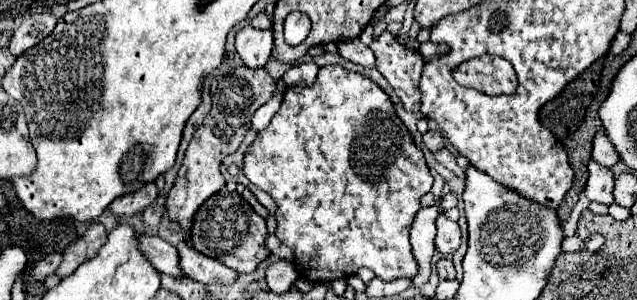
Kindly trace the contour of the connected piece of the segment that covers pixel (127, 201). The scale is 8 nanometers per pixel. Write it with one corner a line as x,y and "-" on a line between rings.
148,183
148,185
140,187
138,191
122,195
114,203
110,203
110,211
116,213
116,215
120,215
120,217
132,217
132,215
144,211
156,199
156,195
158,195
156,185

